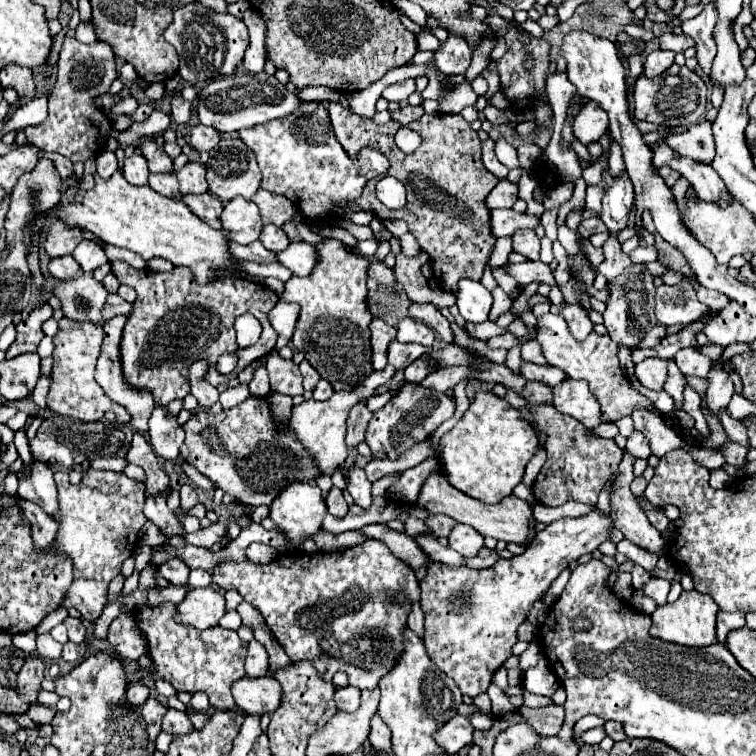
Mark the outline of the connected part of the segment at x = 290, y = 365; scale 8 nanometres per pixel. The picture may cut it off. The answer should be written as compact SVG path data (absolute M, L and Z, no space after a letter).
M272 350L268 354L266 368L268 368L268 376L270 376L270 384L274 392L288 394L288 396L296 396L304 392L300 368L292 360L280 358L278 350Z

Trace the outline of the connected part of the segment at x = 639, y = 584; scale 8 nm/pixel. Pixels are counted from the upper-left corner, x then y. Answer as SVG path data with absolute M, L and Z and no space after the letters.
M634 566L634 570L632 570L632 586L634 586L634 590L642 592L644 584L648 580L652 580L652 574L648 570L644 570L642 566Z

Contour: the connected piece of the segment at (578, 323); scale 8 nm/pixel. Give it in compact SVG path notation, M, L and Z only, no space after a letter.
M578 304L566 306L562 310L562 316L564 316L564 320L566 320L566 324L568 324L568 328L576 340L584 340L584 336L588 336L594 328L590 318L586 316L586 310L578 308Z

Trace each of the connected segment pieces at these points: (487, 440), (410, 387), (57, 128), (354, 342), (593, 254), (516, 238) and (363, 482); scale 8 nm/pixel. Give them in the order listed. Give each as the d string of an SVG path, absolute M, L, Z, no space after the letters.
M480 390L460 422L440 438L438 456L442 472L454 488L486 504L496 504L522 482L524 468L536 450L538 434L522 412L512 408L504 398Z
M406 382L384 408L374 412L368 432L366 432L366 444L370 446L374 458L396 460L400 454L410 450L414 444L428 440L430 434L444 420L454 416L454 412L456 412L454 398L446 396L444 392L436 392L432 388L424 388L420 384Z
M64 38L58 58L58 80L48 98L48 118L38 126L24 128L28 142L42 150L58 152L72 162L86 162L88 158L94 158L104 150L112 132L112 120L108 112L96 104L96 100L108 92L108 86L116 76L116 58L110 44L100 40L82 44L76 38Z
M326 240L316 244L316 248L320 256L318 268L308 278L290 278L280 294L286 302L298 302L302 306L292 344L306 354L306 360L334 390L356 388L366 380L368 372L374 372L368 328L372 314L366 302L370 260L348 252L338 240Z
M590 241L585 244L585 251L590 260L591 267L597 268L604 260L604 253L602 248L595 248Z
M530 230L516 232L512 236L512 248L514 248L514 252L524 254L528 260L538 260L540 238L536 236L536 232L530 232Z
M356 468L356 470L350 470L350 480L348 480L348 492L352 494L354 502L360 506L360 508L370 508L372 506L372 482L366 478L366 474L362 472L362 468Z

